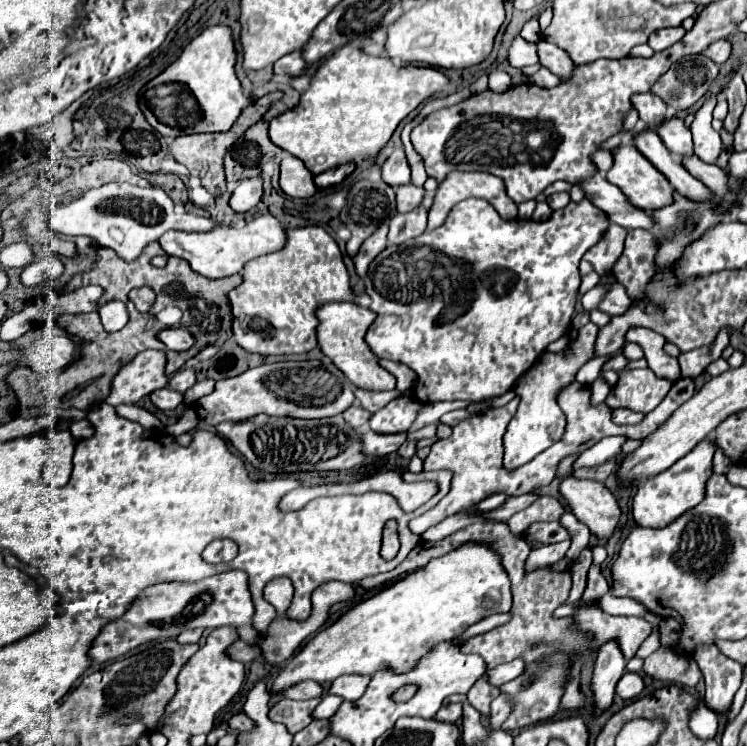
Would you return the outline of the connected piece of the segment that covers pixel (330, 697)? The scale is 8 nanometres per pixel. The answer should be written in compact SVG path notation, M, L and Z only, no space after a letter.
M323 694L323 698L321 698L321 704L317 706L319 710L317 710L317 714L315 714L315 718L319 720L319 718L331 718L337 710L339 710L339 706L341 706L341 702L343 702L343 698L339 698L339 696L335 696L335 694Z

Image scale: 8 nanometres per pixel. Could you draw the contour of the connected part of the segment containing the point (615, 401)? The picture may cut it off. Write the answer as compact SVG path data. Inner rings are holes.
M649 368L621 370L619 382L615 384L615 388L611 390L605 402L609 402L613 410L629 408L647 414L661 404L661 400L667 396L669 390L671 390L671 380L657 378Z

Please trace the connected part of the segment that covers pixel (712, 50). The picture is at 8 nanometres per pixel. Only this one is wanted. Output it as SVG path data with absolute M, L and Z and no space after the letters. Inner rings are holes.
M721 38L721 40L713 42L711 46L707 46L707 48L703 50L703 54L705 54L707 58L711 58L713 62L723 64L723 62L729 58L729 54L731 54L731 42L729 42L727 38Z

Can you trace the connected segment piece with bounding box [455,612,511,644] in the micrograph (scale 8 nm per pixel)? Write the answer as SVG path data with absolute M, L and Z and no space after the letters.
M511 612L489 616L489 618L481 620L481 622L473 624L473 626L471 626L471 628L469 628L465 634L461 634L461 636L455 640L455 644L461 644L461 642L465 642L465 640L467 640L467 638L471 638L471 636L477 636L477 634L489 632L489 630L493 630L495 626L501 626L501 624L505 624L505 622L509 622L509 620L511 620Z

